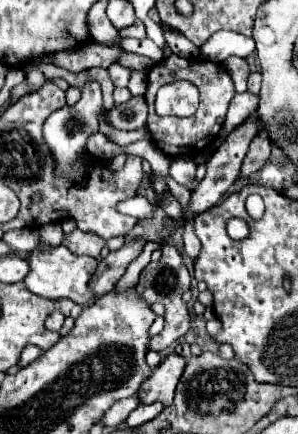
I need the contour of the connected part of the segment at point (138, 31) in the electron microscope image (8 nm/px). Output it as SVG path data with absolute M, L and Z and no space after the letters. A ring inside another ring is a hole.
M138 20L134 26L124 28L118 34L120 34L120 38L144 38L146 36L146 30L144 30L144 24Z

